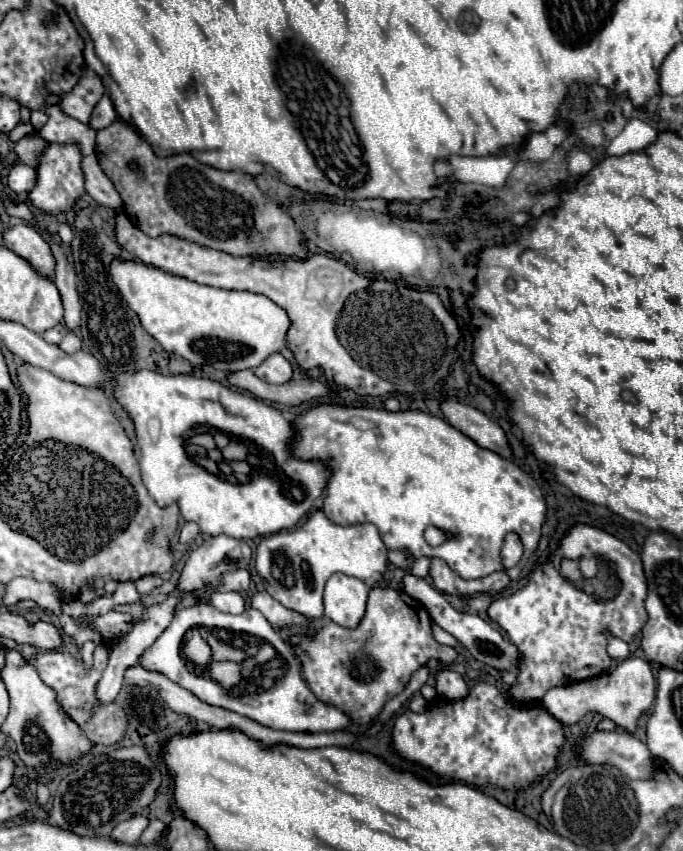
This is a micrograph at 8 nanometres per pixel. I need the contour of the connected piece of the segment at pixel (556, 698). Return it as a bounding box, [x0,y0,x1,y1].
[543,656,655,732]

